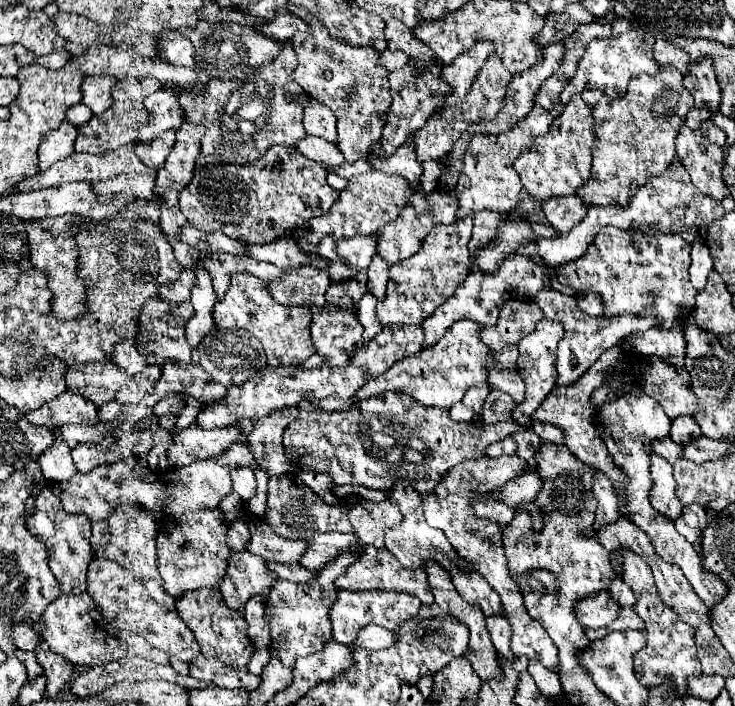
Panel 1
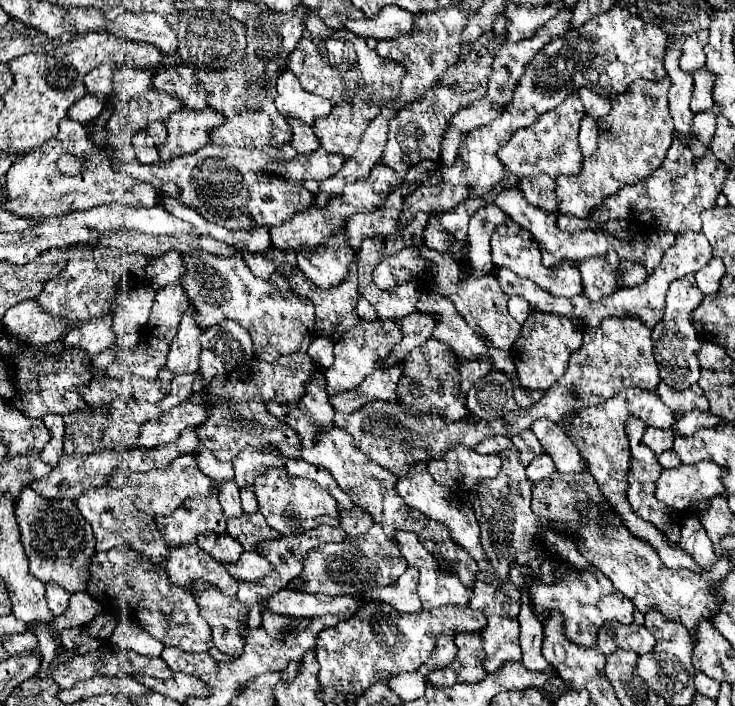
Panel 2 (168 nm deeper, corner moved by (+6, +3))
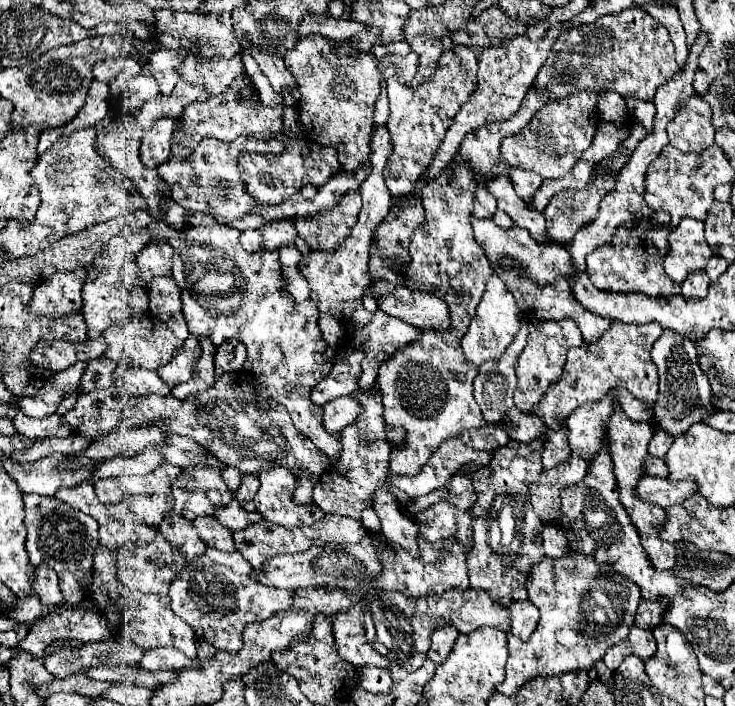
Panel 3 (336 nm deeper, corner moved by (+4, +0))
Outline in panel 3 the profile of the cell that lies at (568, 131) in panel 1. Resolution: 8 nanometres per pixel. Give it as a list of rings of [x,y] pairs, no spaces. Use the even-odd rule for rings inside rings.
[[[583,91],[579,95],[569,95],[567,99],[543,105],[523,131],[503,139],[501,157],[511,167],[539,173],[543,179],[561,179],[575,167],[581,153],[591,145],[599,121],[595,115],[595,99],[595,93]]]

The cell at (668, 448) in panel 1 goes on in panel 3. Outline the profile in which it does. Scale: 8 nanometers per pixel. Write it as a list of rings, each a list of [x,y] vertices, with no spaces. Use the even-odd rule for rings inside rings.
[[[657,429],[655,435],[653,435],[653,439],[649,441],[649,455],[663,459],[667,455],[671,443],[673,443],[673,435],[665,433],[663,429]]]

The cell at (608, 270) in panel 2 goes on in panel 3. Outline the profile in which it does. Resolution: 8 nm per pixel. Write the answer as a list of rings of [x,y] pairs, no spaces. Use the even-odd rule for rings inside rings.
[[[642,219],[636,227],[623,226],[617,231],[611,243],[595,249],[587,255],[587,273],[591,283],[603,291],[619,291],[619,293],[633,293],[643,291],[645,295],[677,295],[679,283],[671,283],[663,271],[663,251],[669,248],[669,230],[661,229],[653,233],[650,219]],[[638,226],[638,227],[637,227]],[[630,230],[630,231],[629,231]]]

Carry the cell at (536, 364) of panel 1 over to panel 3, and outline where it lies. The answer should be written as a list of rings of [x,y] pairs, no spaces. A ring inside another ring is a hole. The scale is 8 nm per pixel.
[[[531,319],[529,321],[527,345],[525,345],[523,353],[519,355],[519,367],[517,367],[519,385],[515,389],[515,399],[513,399],[515,405],[521,411],[529,413],[533,409],[533,405],[537,405],[543,399],[547,389],[561,379],[563,363],[567,359],[567,351],[573,347],[581,347],[581,345],[583,345],[583,335],[571,319],[563,319],[563,321]]]

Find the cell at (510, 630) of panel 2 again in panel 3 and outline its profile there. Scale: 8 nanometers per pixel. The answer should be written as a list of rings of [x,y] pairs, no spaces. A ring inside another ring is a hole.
[[[525,601],[525,603],[513,603],[511,607],[507,607],[509,611],[509,635],[519,637],[523,641],[527,641],[531,635],[531,631],[535,631],[537,627],[537,619],[539,619],[539,611],[537,607],[533,607],[533,603]]]

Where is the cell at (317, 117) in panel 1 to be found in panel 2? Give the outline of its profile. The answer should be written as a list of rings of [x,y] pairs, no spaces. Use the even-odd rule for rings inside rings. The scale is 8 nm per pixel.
[[[285,68],[279,74],[275,88],[277,88],[275,106],[279,108],[279,112],[283,116],[299,118],[309,126],[313,124],[313,120],[333,110],[333,100],[325,100],[323,96],[305,92],[299,80],[293,76],[293,72],[289,72],[289,68]]]

